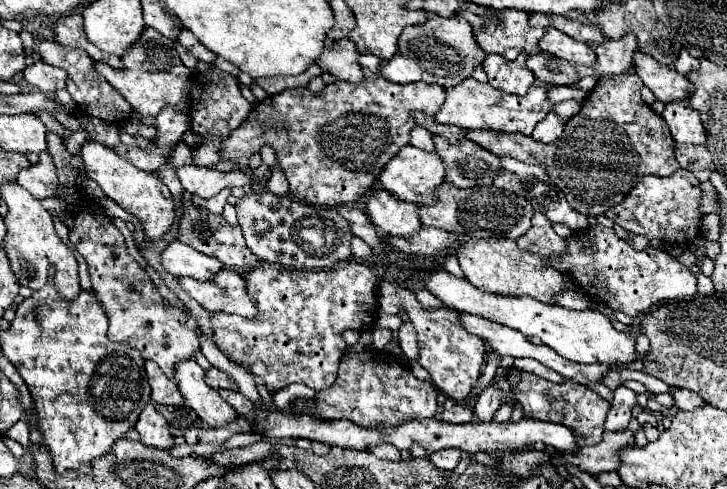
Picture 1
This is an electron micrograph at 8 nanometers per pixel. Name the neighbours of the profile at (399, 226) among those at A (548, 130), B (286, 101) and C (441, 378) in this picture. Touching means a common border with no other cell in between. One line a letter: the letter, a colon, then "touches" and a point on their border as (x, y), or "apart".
A: apart
B: touches (374, 190)
C: apart

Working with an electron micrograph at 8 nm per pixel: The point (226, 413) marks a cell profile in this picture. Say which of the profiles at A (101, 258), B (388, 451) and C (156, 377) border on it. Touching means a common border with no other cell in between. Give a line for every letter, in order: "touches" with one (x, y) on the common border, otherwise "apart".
A: touches (177, 364)
B: apart
C: touches (179, 391)

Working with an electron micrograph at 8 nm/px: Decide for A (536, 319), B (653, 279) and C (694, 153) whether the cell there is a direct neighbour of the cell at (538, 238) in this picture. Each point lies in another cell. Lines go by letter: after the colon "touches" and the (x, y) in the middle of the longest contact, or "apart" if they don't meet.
A: apart
B: touches (559, 254)
C: apart

